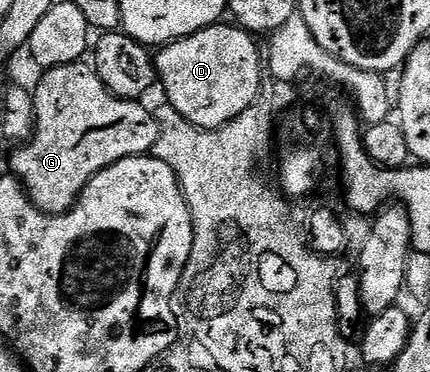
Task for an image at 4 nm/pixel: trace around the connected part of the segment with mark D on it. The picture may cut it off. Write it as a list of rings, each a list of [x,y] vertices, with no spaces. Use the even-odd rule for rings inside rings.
[[[214,23],[209,28],[183,36],[181,40],[165,44],[154,56],[158,84],[161,89],[164,87],[167,107],[182,114],[182,118],[186,118],[194,126],[206,130],[221,128],[238,118],[238,114],[242,114],[242,110],[246,110],[252,105],[254,98],[258,98],[260,85],[266,76],[262,67],[262,48],[261,45],[260,48],[256,45],[257,37],[239,26],[224,23]]]

